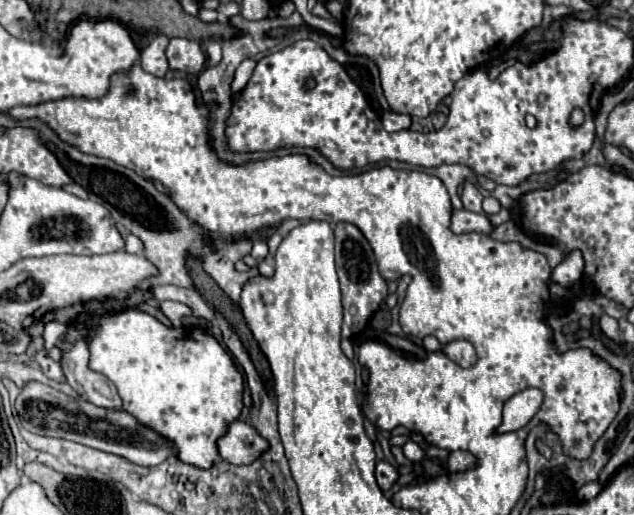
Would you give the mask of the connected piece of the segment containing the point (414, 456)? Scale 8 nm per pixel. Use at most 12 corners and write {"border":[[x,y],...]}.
{"border":[[414,441],[402,449],[410,461],[422,461],[422,451]]}

